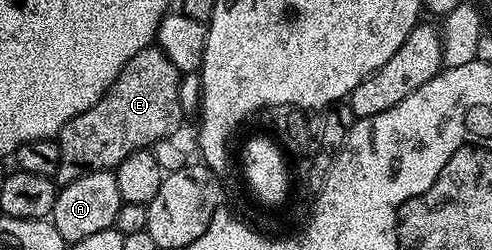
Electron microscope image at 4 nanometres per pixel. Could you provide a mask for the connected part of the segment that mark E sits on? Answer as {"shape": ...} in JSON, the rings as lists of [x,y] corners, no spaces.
{"shape":[[[157,47],[137,51],[137,55],[133,55],[133,59],[125,63],[125,67],[121,67],[121,75],[117,75],[105,95],[101,95],[101,99],[97,99],[97,103],[93,103],[89,111],[81,111],[81,115],[69,119],[69,123],[65,123],[65,127],[60,131],[57,140],[63,164],[59,167],[58,180],[66,183],[92,169],[113,171],[129,155],[142,149],[150,150],[152,145],[166,137],[174,138],[185,117],[179,94],[180,76],[179,69],[173,67],[173,63],[169,63],[167,56]]]}

